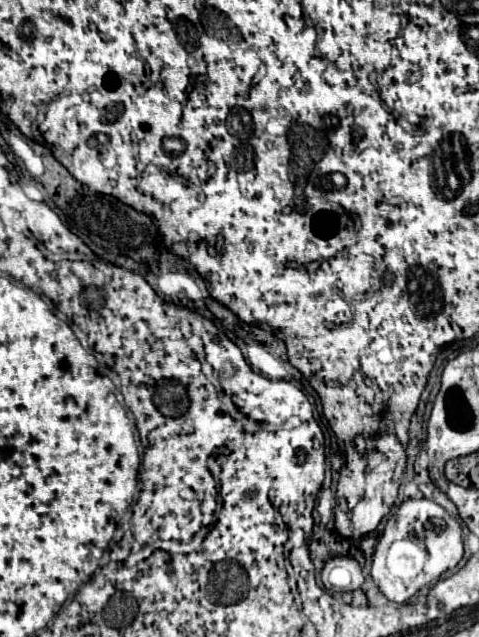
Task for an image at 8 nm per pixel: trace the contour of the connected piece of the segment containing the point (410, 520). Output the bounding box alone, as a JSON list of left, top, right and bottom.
[371,499,463,603]

